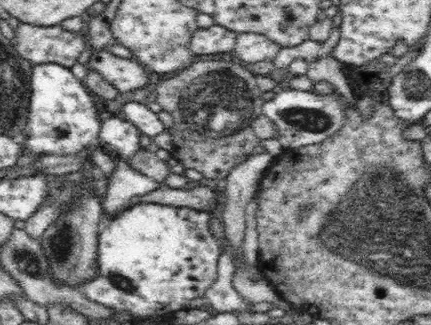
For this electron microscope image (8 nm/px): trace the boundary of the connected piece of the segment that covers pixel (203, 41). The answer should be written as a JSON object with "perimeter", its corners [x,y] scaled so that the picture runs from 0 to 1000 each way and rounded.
{"perimeter":[[[506,74],[490,86],[462,86],[445,111],[441,151],[450,166],[464,172],[538,160],[552,108]]]}

